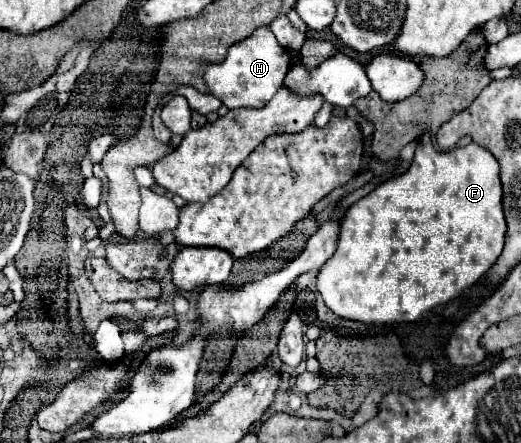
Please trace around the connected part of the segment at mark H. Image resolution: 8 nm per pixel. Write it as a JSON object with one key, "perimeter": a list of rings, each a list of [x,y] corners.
{"perimeter":[[[258,27],[250,37],[230,45],[224,61],[220,63],[202,61],[200,67],[202,67],[202,79],[206,87],[228,109],[238,109],[238,107],[258,109],[266,105],[274,97],[274,93],[282,87],[290,63],[292,63],[290,53],[276,41],[270,27]]]}

